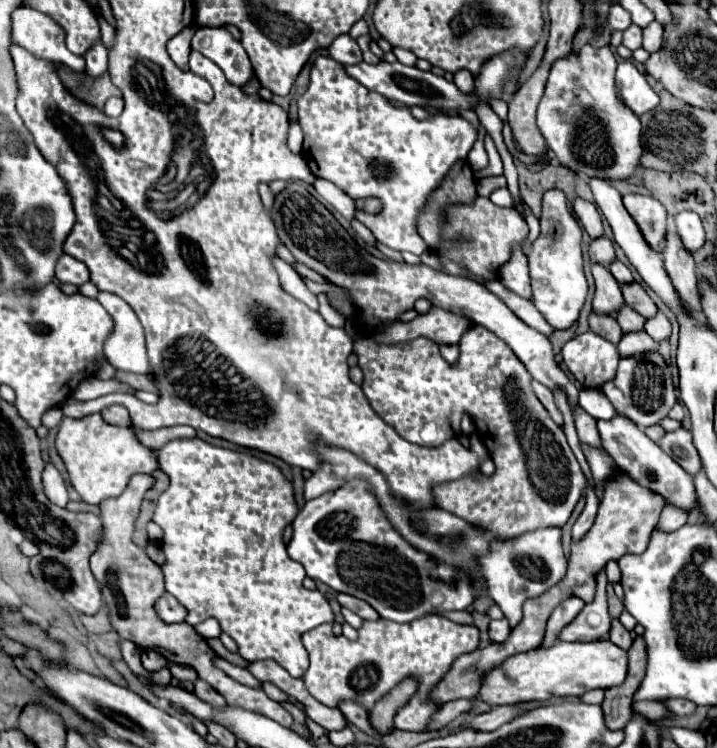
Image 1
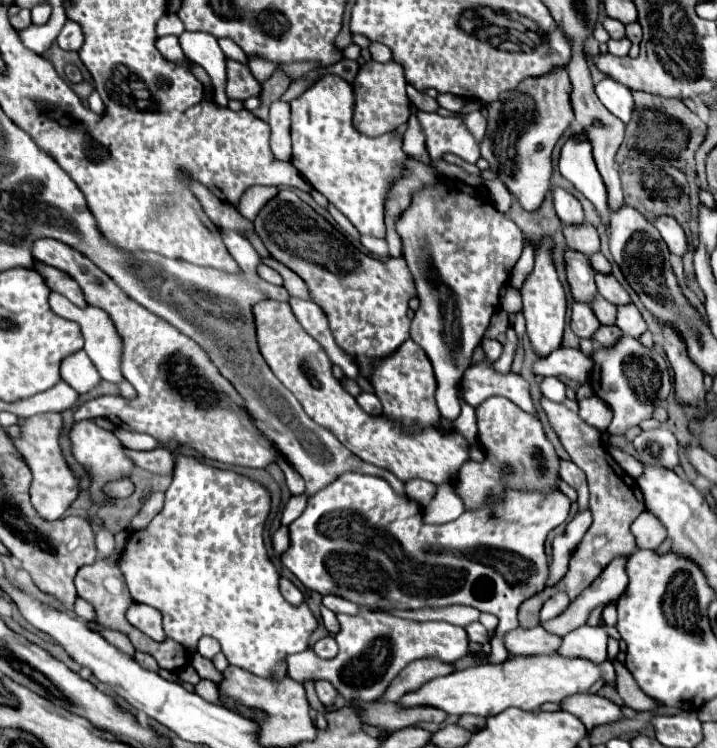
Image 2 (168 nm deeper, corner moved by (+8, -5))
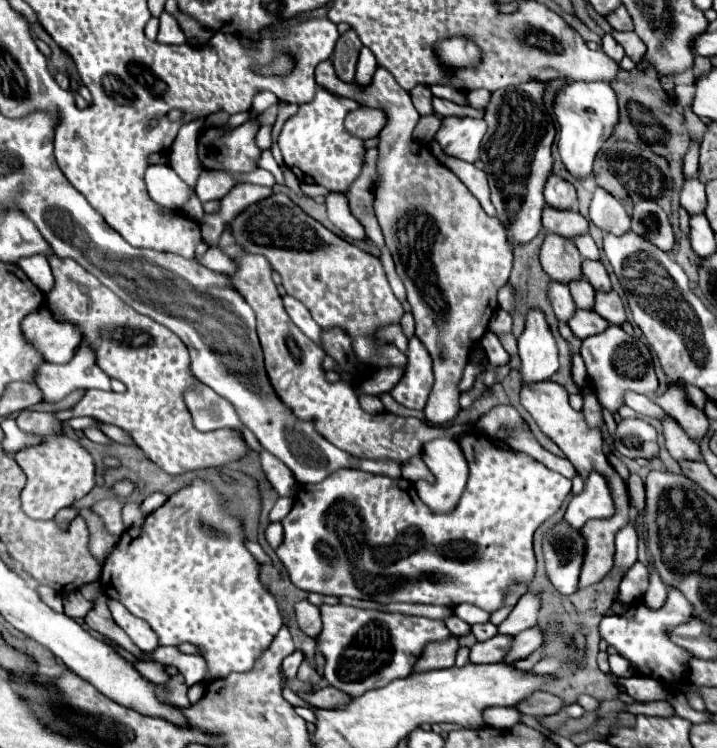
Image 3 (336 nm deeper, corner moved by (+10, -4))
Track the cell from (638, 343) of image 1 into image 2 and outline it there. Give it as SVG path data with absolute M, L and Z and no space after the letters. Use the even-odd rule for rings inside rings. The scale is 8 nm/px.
M600 325L598 327L598 331L594 333L594 343L596 345L600 345L600 347L610 347L610 345L614 345L620 337L622 337L624 333L616 327L616 325Z

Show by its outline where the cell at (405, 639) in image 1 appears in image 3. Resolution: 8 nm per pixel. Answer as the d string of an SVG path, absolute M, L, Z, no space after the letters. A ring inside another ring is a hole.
M344 604L320 606L320 612L324 630L318 636L318 646L326 656L324 678L350 696L362 696L396 678L406 678L428 642L444 642L452 636L442 620L362 610Z

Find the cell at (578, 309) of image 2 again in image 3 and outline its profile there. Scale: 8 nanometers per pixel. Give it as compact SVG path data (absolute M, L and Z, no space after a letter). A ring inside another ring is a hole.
M552 282L550 298L552 298L552 306L554 306L558 320L566 324L576 314L576 304L572 302L572 294L570 294L568 286L564 286L560 282Z

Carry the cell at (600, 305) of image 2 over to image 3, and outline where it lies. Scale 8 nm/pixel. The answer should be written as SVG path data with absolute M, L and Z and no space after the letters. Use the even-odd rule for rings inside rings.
M580 278L580 282L570 282L572 298L580 310L592 310L596 302L596 292L592 286L586 282L586 278Z

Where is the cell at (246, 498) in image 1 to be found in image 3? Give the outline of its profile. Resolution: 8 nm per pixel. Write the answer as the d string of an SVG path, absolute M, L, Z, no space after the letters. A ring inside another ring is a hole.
M194 478L192 484L168 496L162 508L148 514L142 526L124 530L100 574L104 592L108 594L110 584L118 592L116 598L134 616L146 620L156 630L162 646L190 642L206 650L202 652L208 662L206 682L212 678L224 678L230 672L250 672L284 624L276 598L260 580L260 562L246 548L244 526L238 516L226 512L224 504L226 498L212 486L212 482Z

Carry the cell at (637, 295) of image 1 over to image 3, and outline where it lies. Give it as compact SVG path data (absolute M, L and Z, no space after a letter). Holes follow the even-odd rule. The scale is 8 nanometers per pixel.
M584 260L584 276L594 286L596 292L612 292L612 284L610 284L608 272L602 266L602 262L588 262L588 260Z

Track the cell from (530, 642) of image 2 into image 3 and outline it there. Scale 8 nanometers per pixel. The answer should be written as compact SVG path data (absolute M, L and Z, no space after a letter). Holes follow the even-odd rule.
M496 634L494 638L486 642L476 642L470 648L470 662L476 664L490 664L490 662L504 662L514 636L508 634Z

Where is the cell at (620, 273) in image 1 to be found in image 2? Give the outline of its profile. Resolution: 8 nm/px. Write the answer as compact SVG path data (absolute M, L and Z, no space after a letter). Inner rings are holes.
M594 253L594 255L590 255L590 263L592 263L592 267L594 267L596 273L604 273L604 275L608 275L608 273L612 271L612 265L608 263L608 259L606 259L602 253Z

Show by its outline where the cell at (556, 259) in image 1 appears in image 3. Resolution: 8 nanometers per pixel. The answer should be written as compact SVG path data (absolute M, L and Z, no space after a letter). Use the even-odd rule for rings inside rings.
M530 308L526 314L524 332L518 338L518 354L522 358L520 374L524 384L548 380L558 370L558 346L540 308Z

